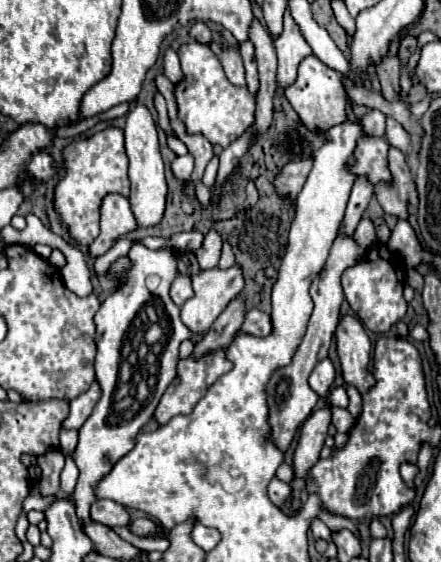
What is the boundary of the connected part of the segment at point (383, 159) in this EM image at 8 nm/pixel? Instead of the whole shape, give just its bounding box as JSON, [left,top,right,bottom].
[345,134,393,186]

